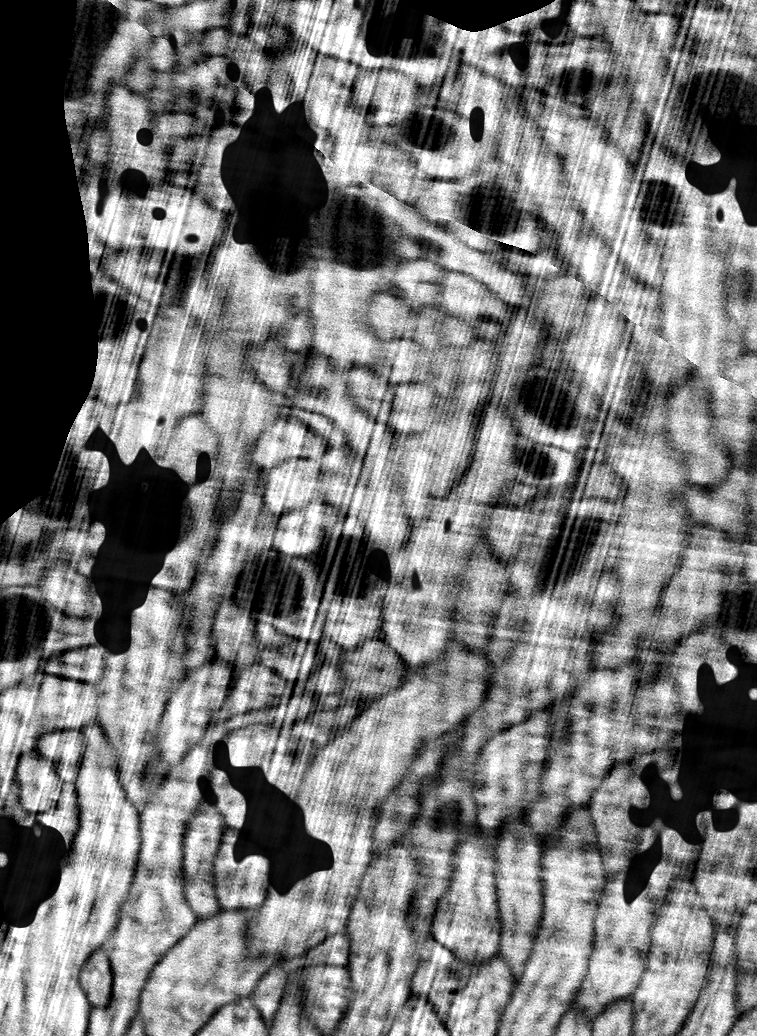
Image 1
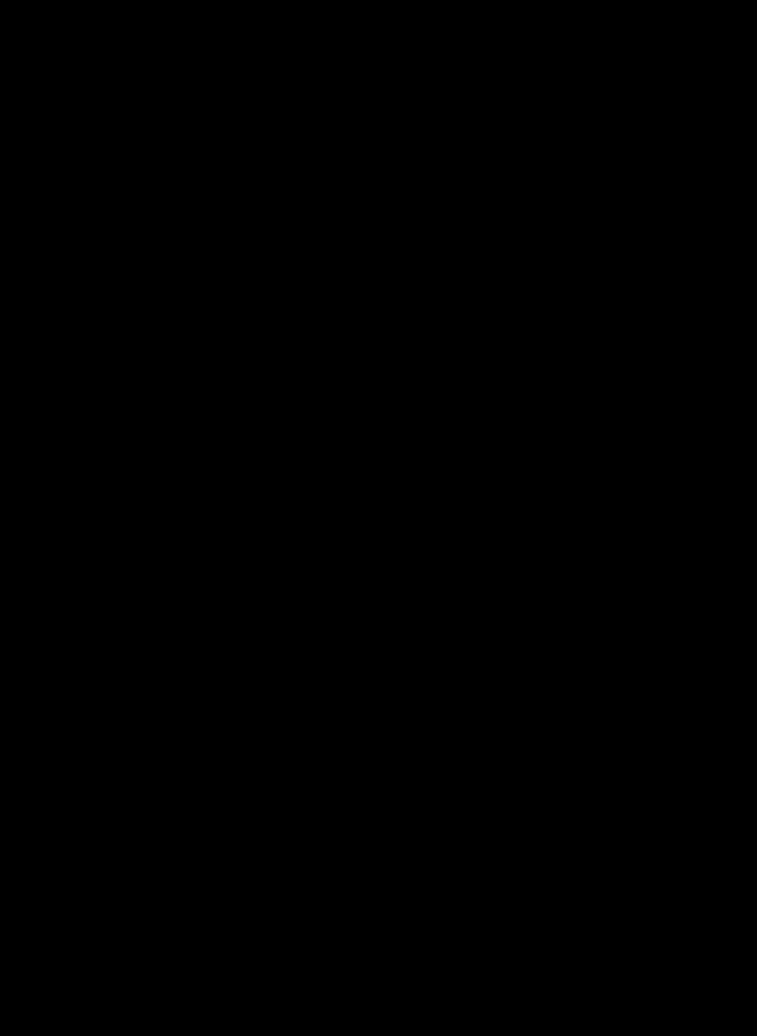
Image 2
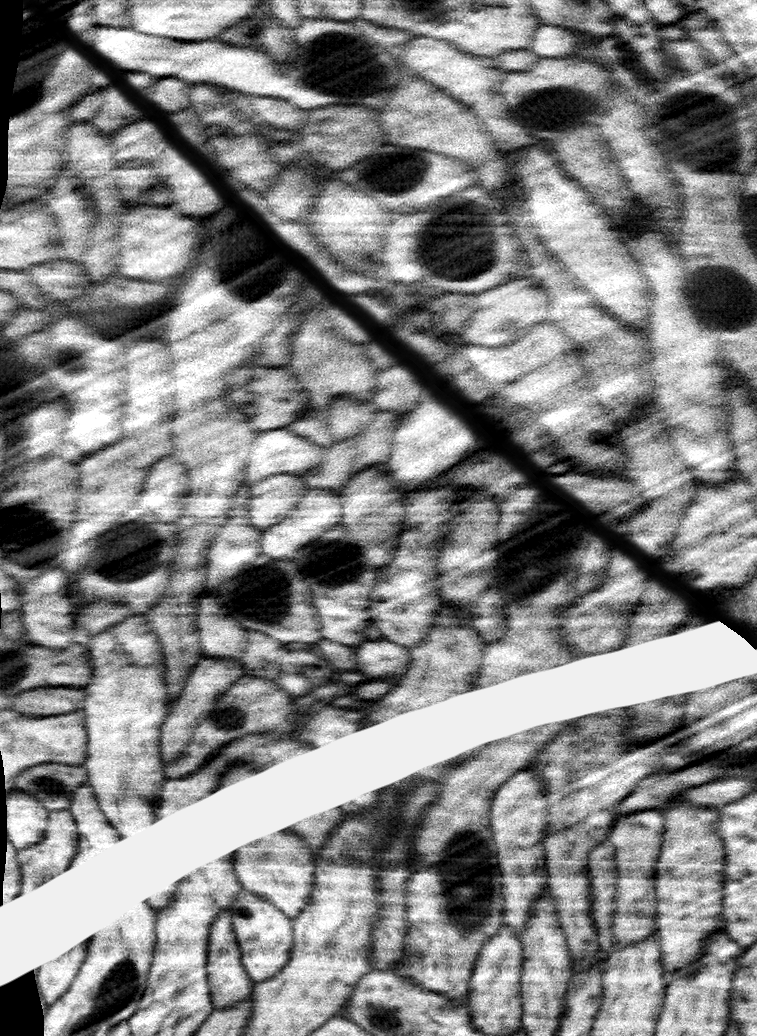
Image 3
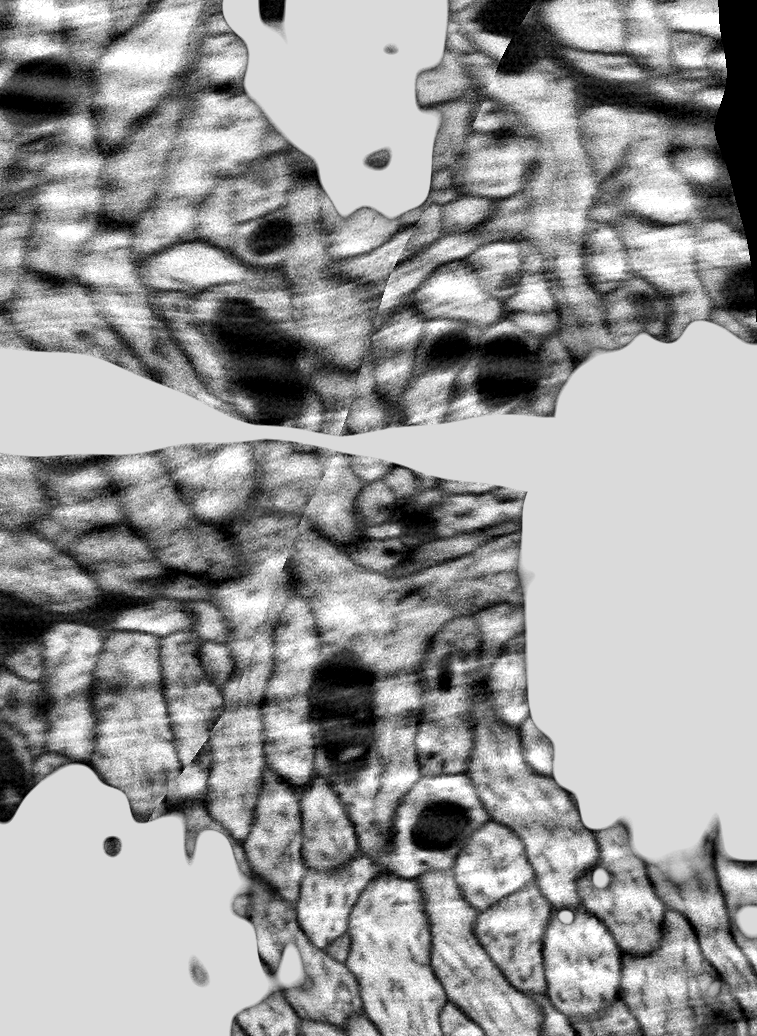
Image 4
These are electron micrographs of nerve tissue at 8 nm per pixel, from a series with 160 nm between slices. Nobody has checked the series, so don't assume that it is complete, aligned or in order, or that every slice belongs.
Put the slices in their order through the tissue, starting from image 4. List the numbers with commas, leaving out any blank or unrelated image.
4, 3, 1

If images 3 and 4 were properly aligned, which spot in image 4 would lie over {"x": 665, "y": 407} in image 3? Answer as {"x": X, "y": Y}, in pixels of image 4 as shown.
{"x": 101, "y": 186}

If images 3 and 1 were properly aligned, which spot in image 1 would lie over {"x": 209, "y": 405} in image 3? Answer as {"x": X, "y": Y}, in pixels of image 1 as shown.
{"x": 238, "y": 373}

